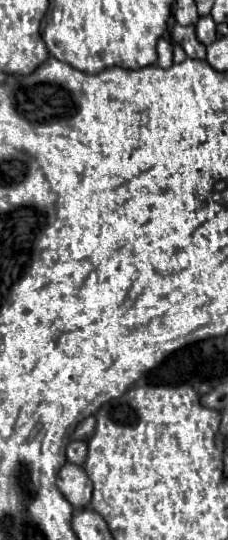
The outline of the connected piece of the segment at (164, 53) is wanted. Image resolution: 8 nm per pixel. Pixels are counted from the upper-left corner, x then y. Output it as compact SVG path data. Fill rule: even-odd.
M167 39L157 41L157 65L159 67L171 67L173 65L173 53L171 53L171 43Z

